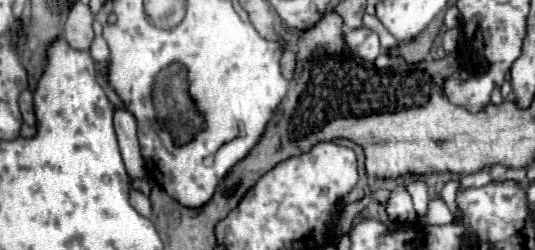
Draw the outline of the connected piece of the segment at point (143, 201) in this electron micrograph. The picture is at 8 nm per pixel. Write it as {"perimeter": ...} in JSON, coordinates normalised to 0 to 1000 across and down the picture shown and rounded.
{"perimeter":[[[247,756],[243,764],[243,812],[247,812],[247,828],[262,852],[262,860],[269,860],[269,868],[280,868],[280,796],[265,772],[265,764],[254,764],[254,756]]]}

